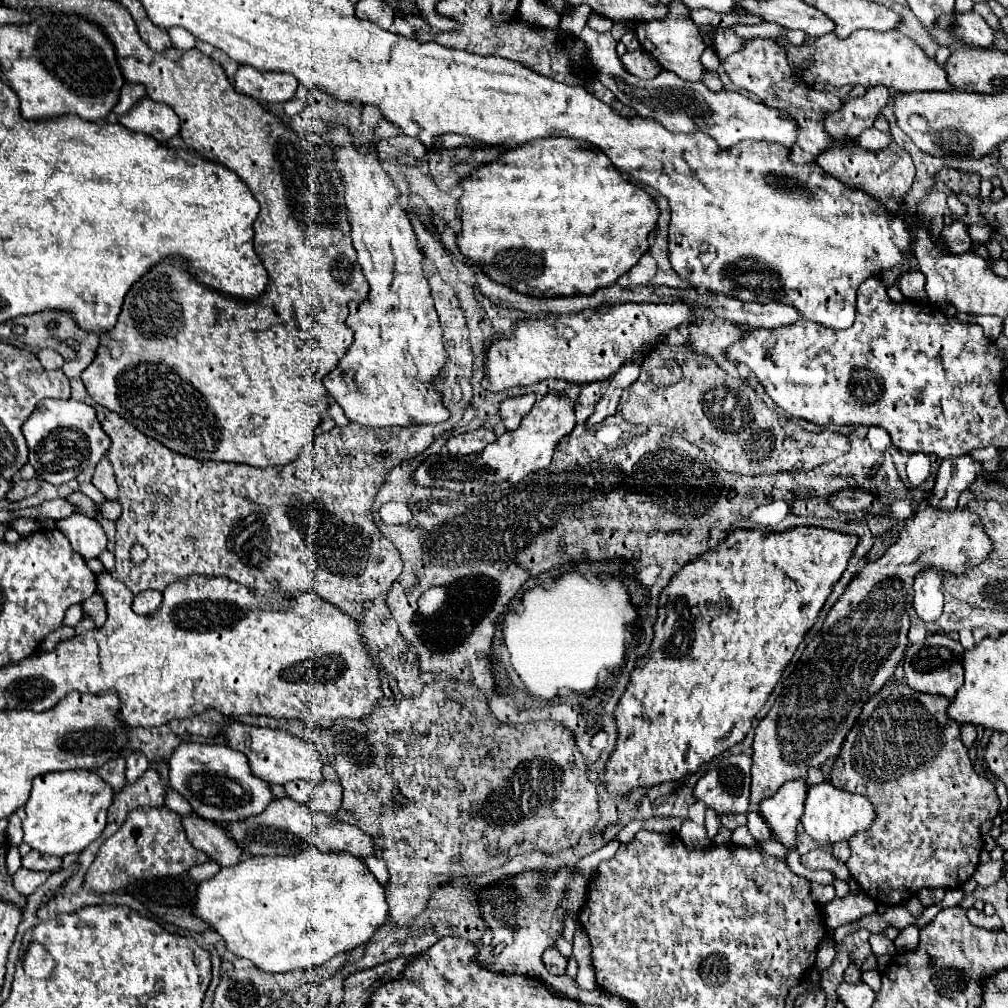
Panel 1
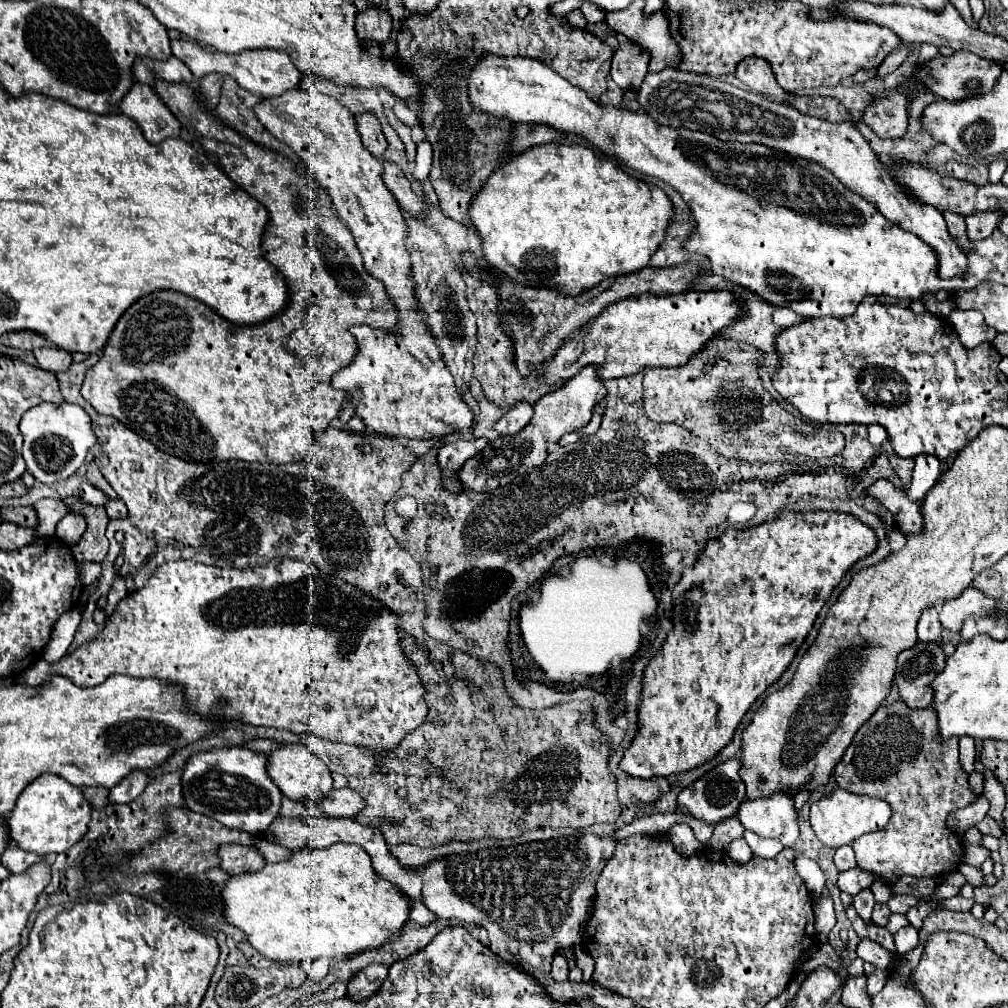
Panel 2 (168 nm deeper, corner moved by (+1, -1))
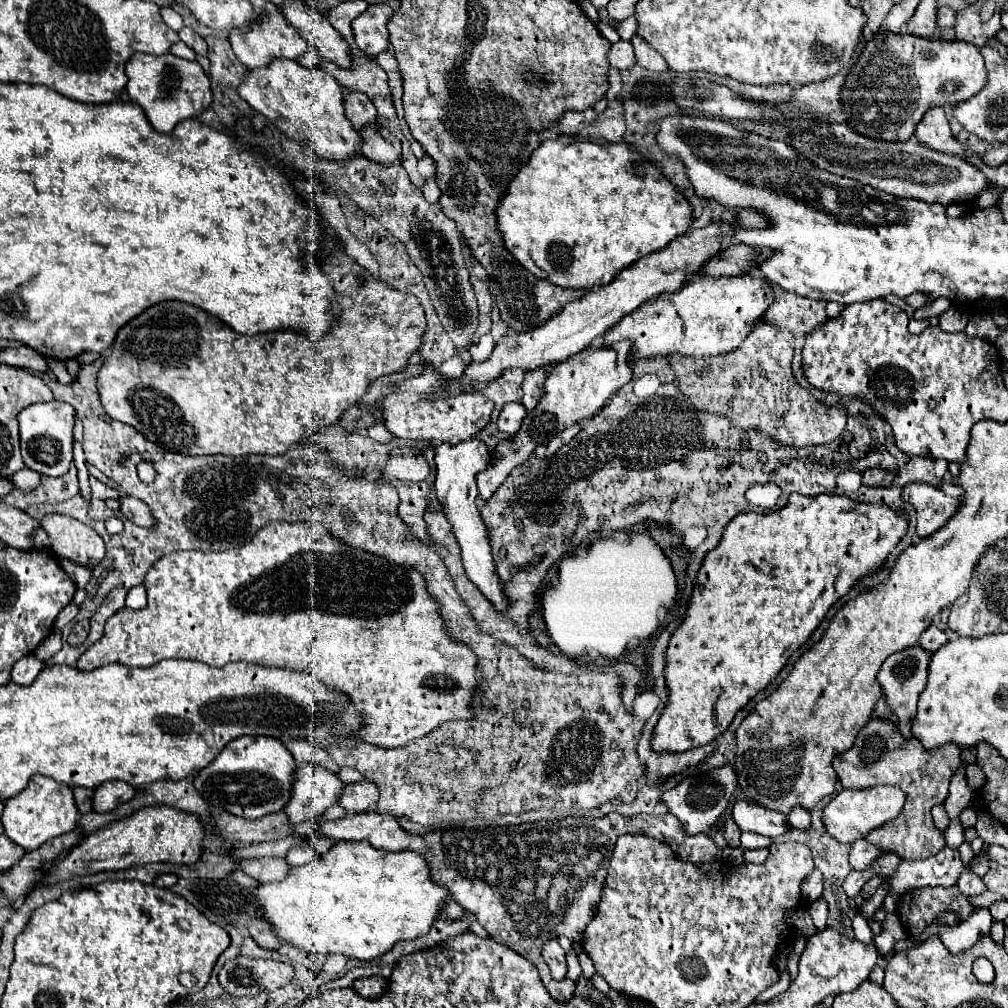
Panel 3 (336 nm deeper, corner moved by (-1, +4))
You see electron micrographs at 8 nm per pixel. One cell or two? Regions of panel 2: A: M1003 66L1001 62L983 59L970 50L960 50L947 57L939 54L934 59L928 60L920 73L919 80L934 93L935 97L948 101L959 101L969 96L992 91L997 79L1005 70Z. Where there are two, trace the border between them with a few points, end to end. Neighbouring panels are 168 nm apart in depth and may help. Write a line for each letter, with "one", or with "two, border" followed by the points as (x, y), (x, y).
A: one

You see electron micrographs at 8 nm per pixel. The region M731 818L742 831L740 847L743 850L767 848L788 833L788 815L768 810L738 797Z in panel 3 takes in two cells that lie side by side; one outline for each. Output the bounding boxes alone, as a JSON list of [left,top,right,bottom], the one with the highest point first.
[[731,797,790,840],[740,832,774,850]]

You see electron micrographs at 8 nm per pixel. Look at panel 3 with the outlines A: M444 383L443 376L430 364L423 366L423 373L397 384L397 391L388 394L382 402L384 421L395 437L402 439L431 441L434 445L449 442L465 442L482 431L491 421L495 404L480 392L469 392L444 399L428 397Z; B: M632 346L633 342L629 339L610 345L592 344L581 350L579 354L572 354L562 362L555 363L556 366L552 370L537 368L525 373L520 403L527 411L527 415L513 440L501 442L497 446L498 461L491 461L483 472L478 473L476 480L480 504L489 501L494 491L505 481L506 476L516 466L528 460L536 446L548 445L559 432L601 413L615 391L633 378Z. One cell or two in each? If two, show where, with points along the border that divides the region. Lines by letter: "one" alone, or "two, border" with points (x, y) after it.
A: one
B: two, border (548, 370), (543, 379), (543, 393), (537, 404), (527, 413)

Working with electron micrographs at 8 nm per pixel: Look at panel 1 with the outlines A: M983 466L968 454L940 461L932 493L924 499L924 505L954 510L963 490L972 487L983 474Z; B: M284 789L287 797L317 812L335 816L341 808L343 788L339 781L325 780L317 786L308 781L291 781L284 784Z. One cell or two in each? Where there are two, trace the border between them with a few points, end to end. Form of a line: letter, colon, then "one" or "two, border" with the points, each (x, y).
A: one
B: one

